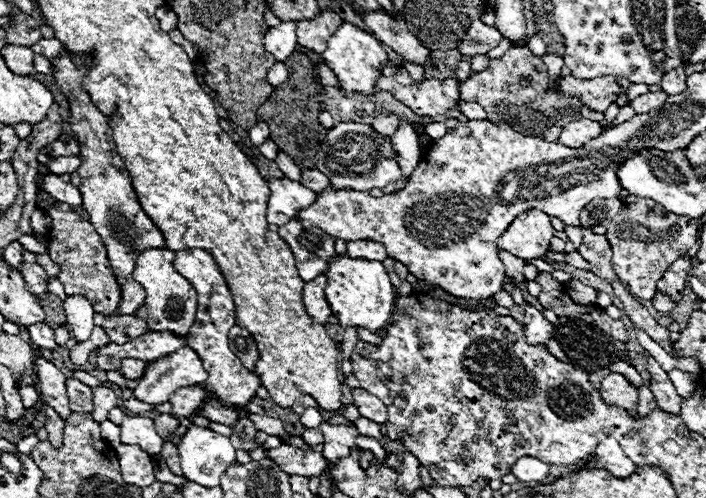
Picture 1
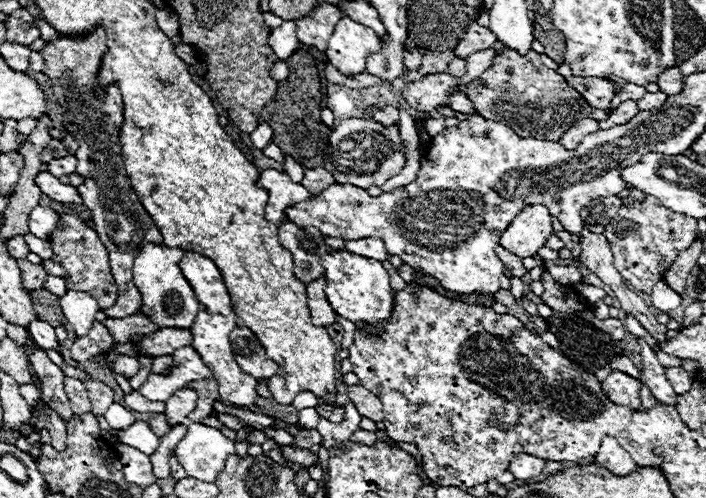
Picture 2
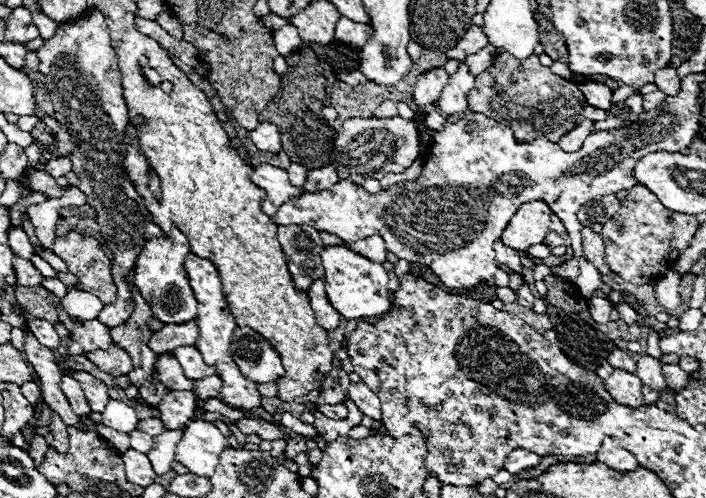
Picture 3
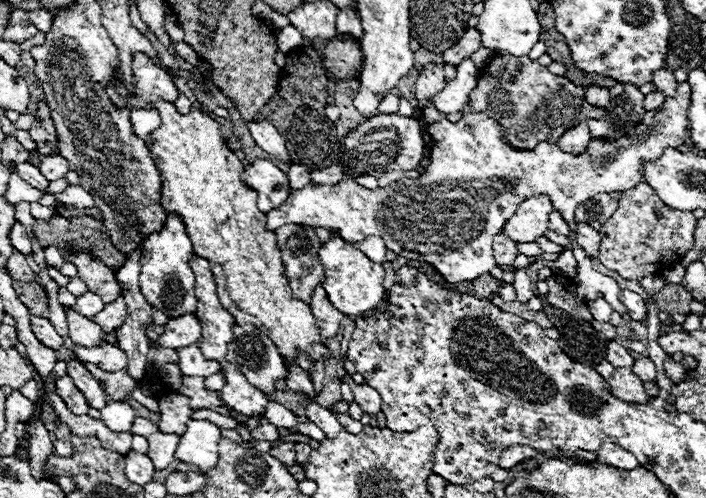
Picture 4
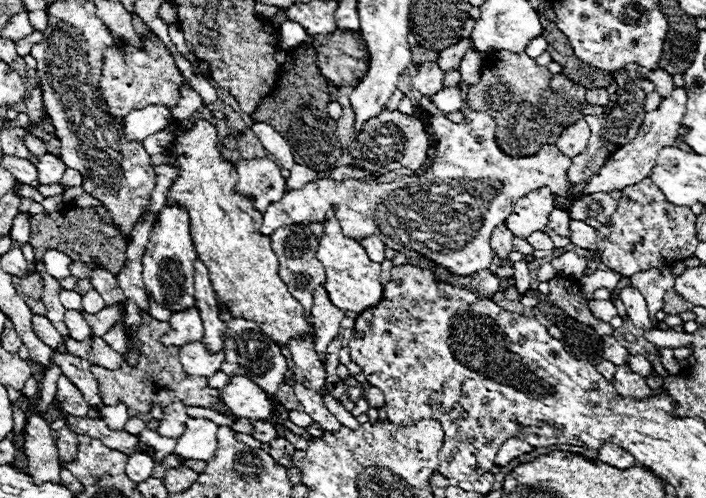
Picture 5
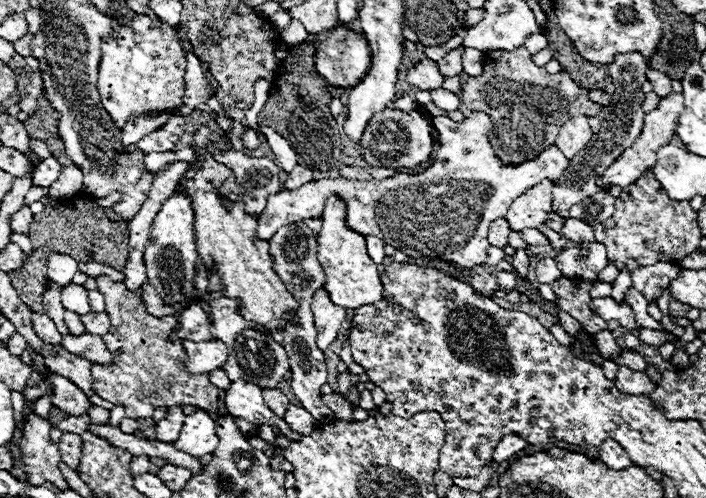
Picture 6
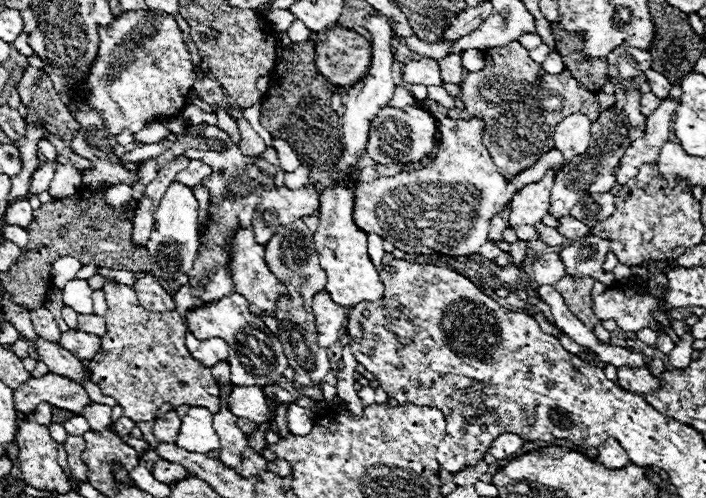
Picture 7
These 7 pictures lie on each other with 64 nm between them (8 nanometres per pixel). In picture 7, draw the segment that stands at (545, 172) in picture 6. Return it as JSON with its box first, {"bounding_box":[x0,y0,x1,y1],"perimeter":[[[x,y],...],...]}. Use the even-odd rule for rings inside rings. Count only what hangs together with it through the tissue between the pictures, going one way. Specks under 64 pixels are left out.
{"bounding_box":[254,118,564,256],"perimeter":[[[440,118],[440,150],[434,162],[414,172],[400,172],[390,178],[356,184],[356,214],[354,220],[364,232],[376,232],[406,254],[446,254],[470,256],[488,240],[488,224],[498,214],[516,188],[540,180],[548,168],[562,168],[564,158],[554,148],[540,160],[520,172],[510,184],[496,172],[492,156],[482,144],[482,120],[452,120]],[[276,186],[262,192],[262,200],[254,214],[254,240],[266,244],[278,226],[290,224],[302,216],[318,212],[318,190],[316,186],[306,186],[298,190],[288,190],[286,186]]]}

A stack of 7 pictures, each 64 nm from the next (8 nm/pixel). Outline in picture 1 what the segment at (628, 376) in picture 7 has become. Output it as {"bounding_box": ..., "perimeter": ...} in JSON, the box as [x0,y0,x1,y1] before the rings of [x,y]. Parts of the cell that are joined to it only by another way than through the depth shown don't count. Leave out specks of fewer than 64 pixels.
{"bounding_box":[600,372,638,416],"perimeter":[[[612,372],[610,376],[606,376],[600,384],[600,396],[604,396],[606,404],[624,408],[632,412],[632,416],[638,410],[638,388],[630,384],[622,374]]]}

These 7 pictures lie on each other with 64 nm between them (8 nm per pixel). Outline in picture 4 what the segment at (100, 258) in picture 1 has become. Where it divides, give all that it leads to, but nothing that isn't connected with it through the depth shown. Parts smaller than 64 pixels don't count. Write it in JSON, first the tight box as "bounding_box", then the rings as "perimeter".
{"bounding_box":[60,250,122,304],"perimeter":[[[60,250],[60,252],[64,254],[64,258],[66,258],[68,262],[76,264],[78,276],[88,284],[88,288],[90,288],[92,292],[96,292],[96,294],[104,300],[104,304],[114,302],[114,300],[120,296],[122,288],[120,288],[120,284],[116,282],[114,272],[112,272],[104,262],[94,260],[94,258],[90,258],[88,254],[76,254],[76,256],[74,256],[74,254],[70,254],[68,250]]]}

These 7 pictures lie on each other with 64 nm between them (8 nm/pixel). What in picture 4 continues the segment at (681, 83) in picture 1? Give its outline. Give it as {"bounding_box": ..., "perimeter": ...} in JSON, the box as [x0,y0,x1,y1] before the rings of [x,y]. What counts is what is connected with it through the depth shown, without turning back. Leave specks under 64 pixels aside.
{"bounding_box":[652,68,678,96],"perimeter":[[[662,68],[662,70],[656,70],[656,72],[652,74],[652,82],[654,82],[656,90],[662,92],[664,96],[674,96],[674,94],[676,94],[678,82],[676,82],[676,78],[674,78],[672,72],[668,72],[668,70],[664,70],[664,68]]]}

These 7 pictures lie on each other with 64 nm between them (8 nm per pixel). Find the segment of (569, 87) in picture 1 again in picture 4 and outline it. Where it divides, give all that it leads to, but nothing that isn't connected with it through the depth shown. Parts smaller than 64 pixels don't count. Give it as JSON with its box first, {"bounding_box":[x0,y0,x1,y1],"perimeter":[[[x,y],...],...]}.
{"bounding_box":[586,86,610,108],"perimeter":[[[586,86],[586,102],[598,108],[606,108],[610,102],[610,92],[608,88],[600,88],[600,86]]]}

